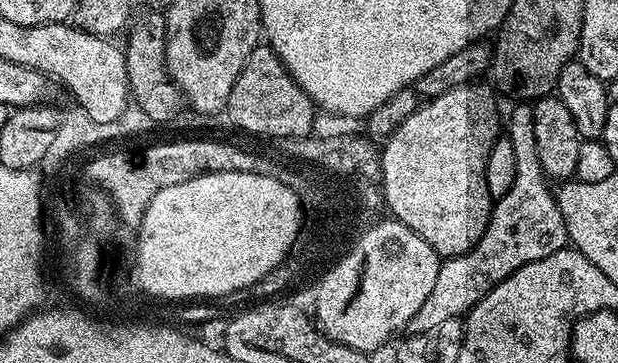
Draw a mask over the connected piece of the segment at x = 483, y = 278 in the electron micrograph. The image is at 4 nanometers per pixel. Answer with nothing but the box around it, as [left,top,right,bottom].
[407,104,569,334]

